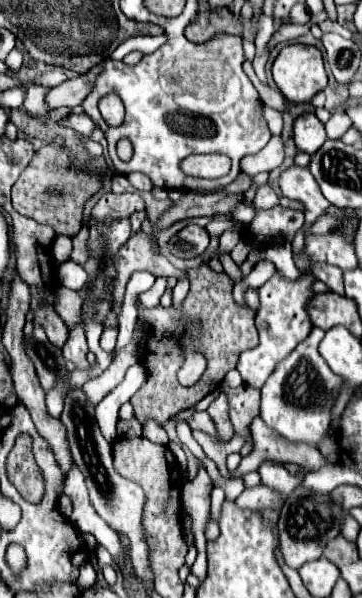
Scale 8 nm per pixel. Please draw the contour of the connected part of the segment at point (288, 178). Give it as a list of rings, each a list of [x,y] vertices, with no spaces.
[[[291,166],[281,174],[281,190],[283,196],[291,198],[291,200],[299,200],[305,204],[305,224],[303,228],[307,230],[321,214],[323,210],[329,206],[325,196],[321,194],[315,178],[311,176],[309,168],[301,168],[301,166]]]

